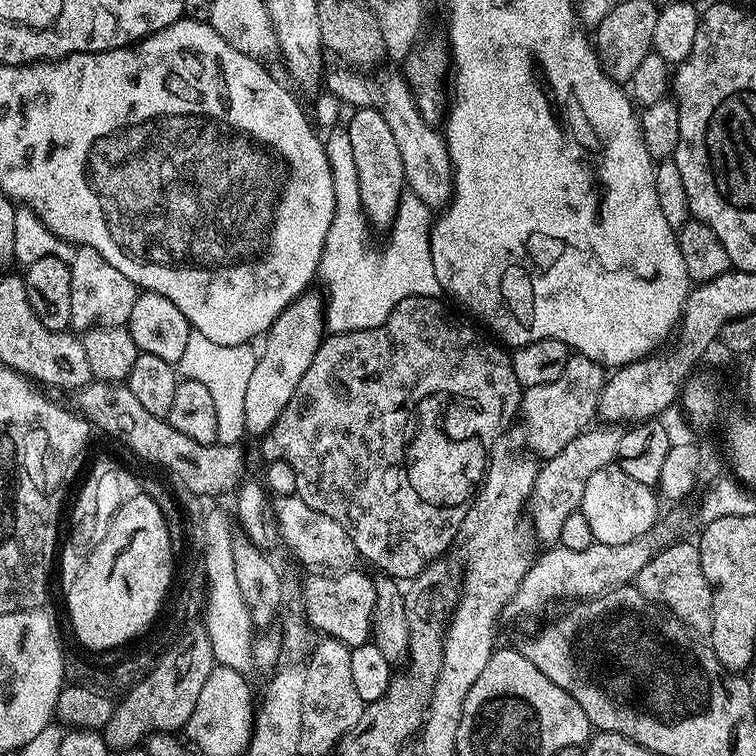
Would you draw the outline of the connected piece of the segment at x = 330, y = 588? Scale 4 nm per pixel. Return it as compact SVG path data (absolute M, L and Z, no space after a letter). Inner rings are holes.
M361 570L339 574L312 574L308 580L306 620L325 637L340 640L349 648L369 643L376 614L376 580ZM316 627L316 628L315 628Z

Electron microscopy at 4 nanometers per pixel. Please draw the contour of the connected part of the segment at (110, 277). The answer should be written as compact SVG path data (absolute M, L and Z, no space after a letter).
M85 244L76 248L74 262L70 265L70 318L73 329L87 330L98 323L127 325L137 295L136 284L130 282L126 274L110 266L98 250Z

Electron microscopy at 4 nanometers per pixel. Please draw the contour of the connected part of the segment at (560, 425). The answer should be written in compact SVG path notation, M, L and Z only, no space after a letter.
M572 354L566 362L566 370L562 370L562 378L546 382L546 386L523 389L522 412L530 422L528 430L532 434L532 450L542 452L541 455L546 458L562 454L562 450L566 450L566 445L574 442L578 434L593 427L600 411L605 383L606 369L603 364L586 356Z

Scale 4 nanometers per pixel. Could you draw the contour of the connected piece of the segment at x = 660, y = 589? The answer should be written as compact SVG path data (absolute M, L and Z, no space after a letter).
M688 538L664 548L641 570L634 581L634 586L646 598L663 604L669 608L684 627L697 633L708 634L712 631L712 587L702 574L702 558L700 557L700 545L688 541Z

